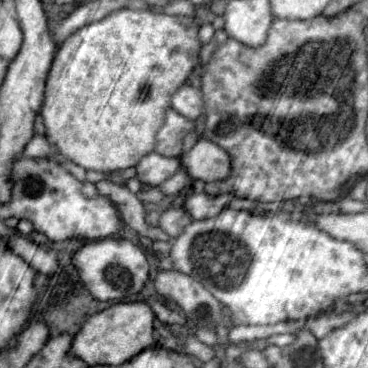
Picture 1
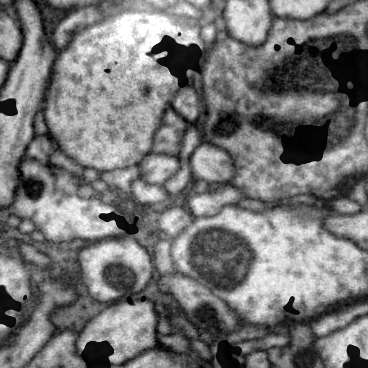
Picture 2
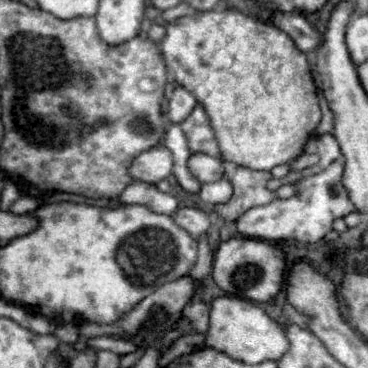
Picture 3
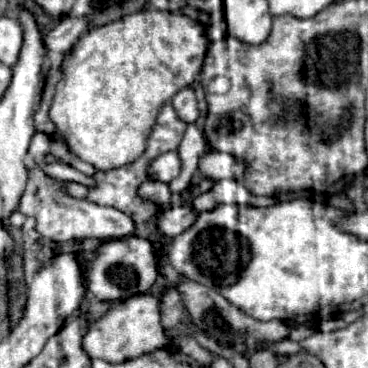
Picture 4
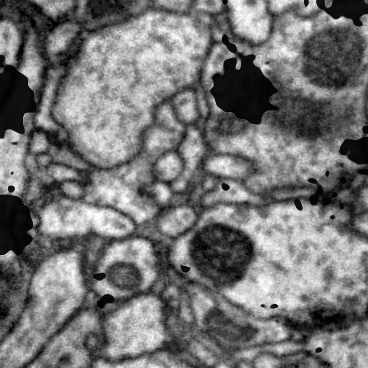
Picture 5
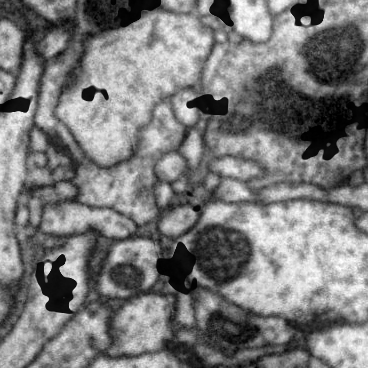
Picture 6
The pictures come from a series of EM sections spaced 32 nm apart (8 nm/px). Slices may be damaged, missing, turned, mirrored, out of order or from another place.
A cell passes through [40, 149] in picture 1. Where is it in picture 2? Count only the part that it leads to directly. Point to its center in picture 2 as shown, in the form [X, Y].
[41, 149]

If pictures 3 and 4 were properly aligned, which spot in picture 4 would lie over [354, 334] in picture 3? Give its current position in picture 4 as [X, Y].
[13, 334]

